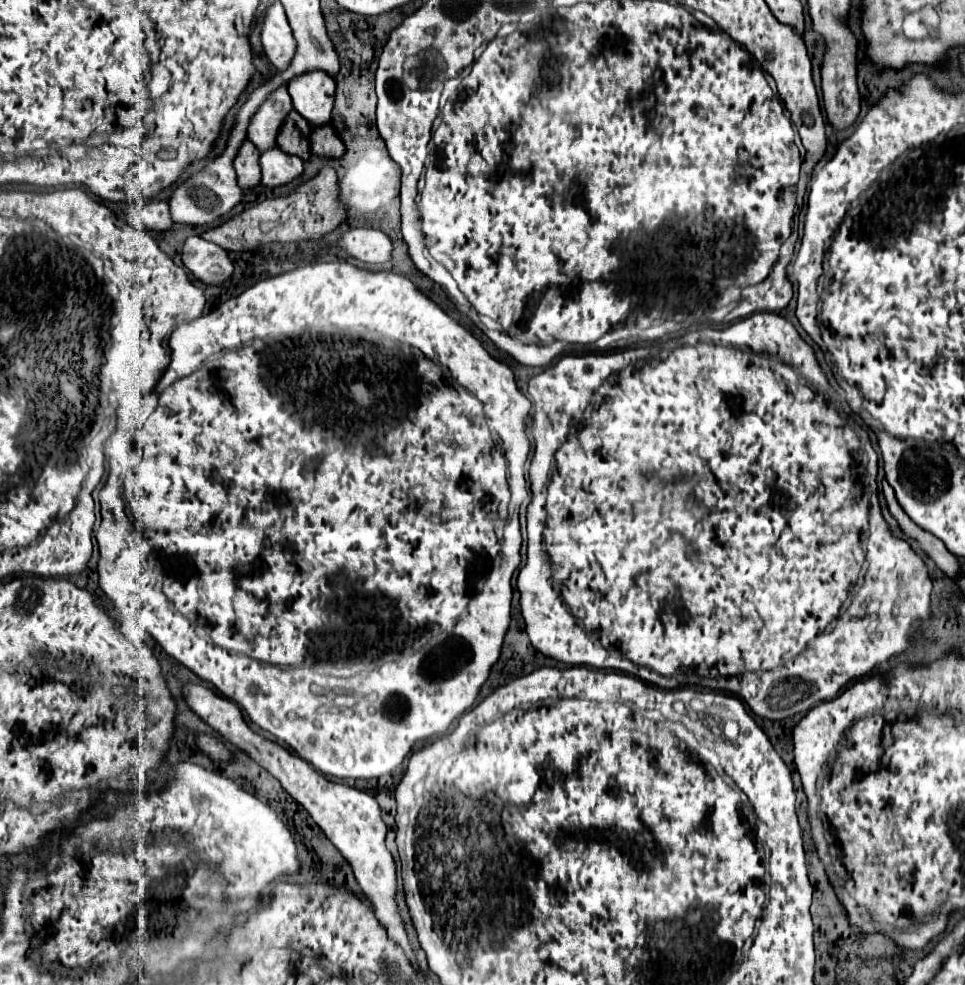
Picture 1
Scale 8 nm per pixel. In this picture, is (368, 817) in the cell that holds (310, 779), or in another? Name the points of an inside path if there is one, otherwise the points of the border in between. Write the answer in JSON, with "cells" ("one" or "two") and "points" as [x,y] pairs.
{"cells":"one","points":[[330,799],[364,824]]}

